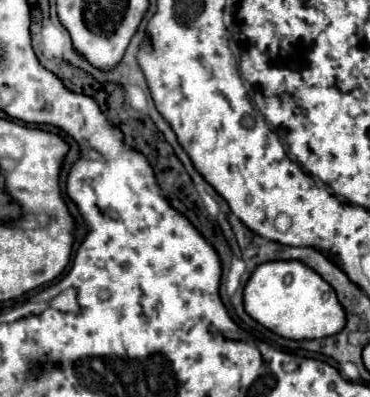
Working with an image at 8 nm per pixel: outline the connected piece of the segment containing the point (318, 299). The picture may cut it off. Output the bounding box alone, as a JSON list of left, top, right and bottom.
[244,261,346,341]

